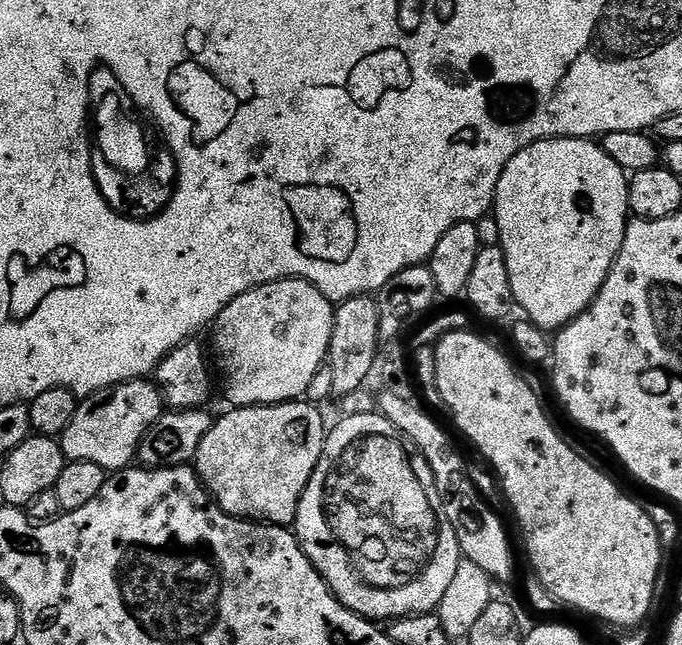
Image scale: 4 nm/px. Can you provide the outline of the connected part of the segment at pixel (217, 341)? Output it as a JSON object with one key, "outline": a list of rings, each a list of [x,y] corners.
{"outline":[[[275,280],[234,298],[234,302],[230,302],[230,306],[226,306],[222,310],[222,314],[216,317],[215,328],[216,333],[212,336],[210,352],[214,357],[215,367],[216,364],[220,367],[220,376],[224,379],[224,396],[229,400],[229,405],[237,408],[255,408],[262,404],[287,404],[299,401],[307,393],[314,374],[318,374],[318,370],[325,367],[330,346],[330,334],[334,330],[334,304],[333,301],[327,300],[314,285],[308,284],[304,280]]]}

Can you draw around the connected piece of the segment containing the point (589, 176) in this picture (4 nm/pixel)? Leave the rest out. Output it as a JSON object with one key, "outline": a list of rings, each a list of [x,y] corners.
{"outline":[[[557,138],[554,140],[539,140],[534,142],[530,146],[526,146],[518,154],[514,154],[514,158],[510,158],[510,162],[506,166],[506,170],[502,170],[502,178],[498,178],[498,186],[496,187],[496,199],[494,201],[494,215],[498,222],[498,234],[500,235],[500,248],[506,254],[506,270],[510,270],[510,290],[512,291],[512,299],[515,307],[520,308],[525,317],[531,320],[532,323],[537,324],[539,328],[545,330],[559,330],[565,328],[568,323],[574,318],[578,318],[583,314],[587,308],[589,308],[594,302],[594,298],[602,290],[602,286],[606,282],[606,278],[610,274],[610,270],[614,266],[614,262],[618,258],[618,254],[622,250],[622,242],[626,238],[626,230],[628,229],[628,221],[630,219],[630,213],[628,211],[628,181],[630,179],[629,173],[622,170],[622,166],[618,166],[618,162],[614,162],[614,158],[610,158],[610,154],[606,154],[606,150],[599,143],[593,142],[588,138]]]}

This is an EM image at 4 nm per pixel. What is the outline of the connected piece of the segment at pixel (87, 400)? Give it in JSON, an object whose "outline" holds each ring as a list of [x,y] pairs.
{"outline":[[[151,379],[131,380],[103,388],[93,396],[83,397],[76,405],[74,419],[59,436],[65,461],[94,462],[111,474],[121,471],[137,459],[146,430],[166,411],[164,393]]]}

